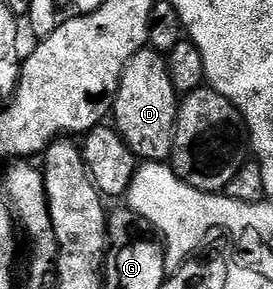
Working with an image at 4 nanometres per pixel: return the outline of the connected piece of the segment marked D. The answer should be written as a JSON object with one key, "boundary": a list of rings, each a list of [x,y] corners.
{"boundary":[[[152,48],[137,51],[125,64],[121,84],[115,93],[113,125],[136,159],[143,162],[166,163],[175,143],[175,121],[181,98],[170,79],[167,61],[162,53]]]}

